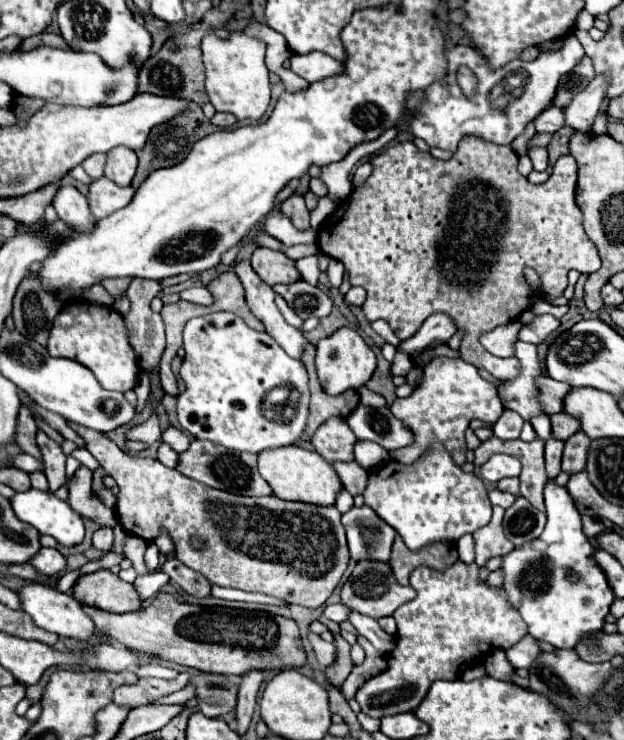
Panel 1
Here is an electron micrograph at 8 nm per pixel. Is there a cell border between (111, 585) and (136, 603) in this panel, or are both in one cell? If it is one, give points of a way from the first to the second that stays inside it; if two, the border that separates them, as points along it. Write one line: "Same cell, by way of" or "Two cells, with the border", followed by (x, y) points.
Same cell, by way of (123, 599)

